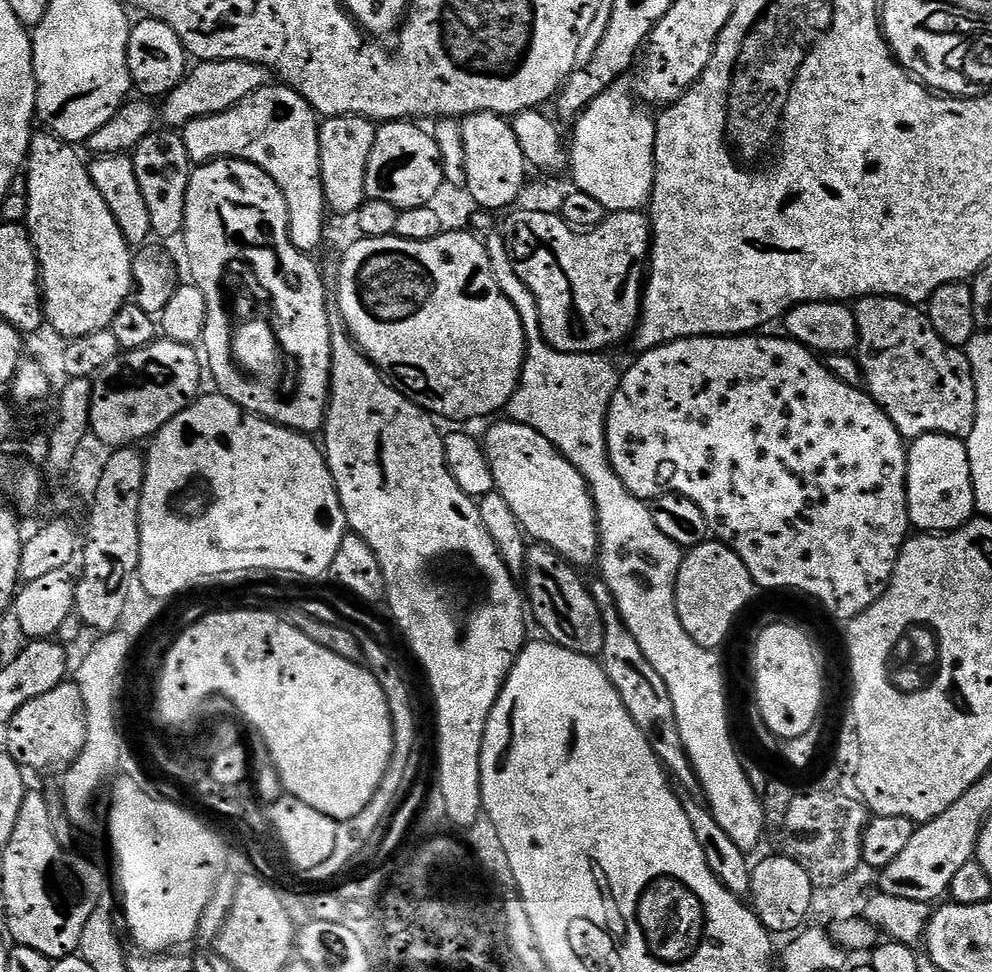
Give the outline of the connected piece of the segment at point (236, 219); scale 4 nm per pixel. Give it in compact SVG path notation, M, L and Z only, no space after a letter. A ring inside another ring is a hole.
M221 158L218 160L210 160L207 164L193 167L192 177L188 183L186 190L186 222L182 233L182 241L184 240L184 252L188 255L188 268L192 271L190 276L191 283L198 286L198 290L202 290L202 294L206 294L206 300L210 300L210 304L206 304L206 326L204 327L204 338L202 341L202 352L206 357L206 368L212 371L212 376L216 379L216 384L221 393L227 396L229 400L245 412L251 412L257 416L262 416L266 420L272 421L274 424L280 424L284 428L291 428L294 432L302 432L305 434L316 434L323 429L324 417L328 411L328 397L330 395L330 385L332 383L332 347L330 340L326 338L318 338L318 352L320 352L320 362L314 366L314 378L312 382L308 382L306 388L302 388L300 392L286 392L286 402L278 402L276 392L282 392L282 382L298 382L298 372L288 372L290 376L284 378L284 370L286 370L286 356L292 362L292 350L284 344L282 340L282 330L278 326L278 318L284 318L284 314L280 314L280 310L284 310L284 306L274 304L274 296L272 296L272 288L270 286L262 286L262 280L258 278L258 284L252 288L252 284L246 284L246 290L236 290L236 292L224 292L224 310L220 304L220 278L222 278L222 268L230 262L230 260L240 260L240 258L252 258L252 254L238 254L238 252L254 252L254 244L268 244L268 246L276 246L280 252L292 252L292 260L298 260L298 274L308 276L308 280L314 280L318 284L318 277L322 275L322 269L315 264L313 257L306 252L299 252L294 246L294 242L290 242L290 234L288 233L288 203L282 194L282 190L278 190L278 186L274 182L274 178L270 178L270 174L266 174L256 164L250 163L249 160L233 160L231 158ZM232 354L236 354L238 366L232 366ZM240 368L246 368L250 374L240 374Z

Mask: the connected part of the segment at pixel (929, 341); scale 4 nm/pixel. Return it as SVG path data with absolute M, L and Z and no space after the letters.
M865 296L855 301L854 311L858 326L854 352L864 372L866 391L888 415L890 422L894 422L900 435L909 441L935 432L967 438L976 421L976 383L967 355L942 342L934 326L930 326L927 315L907 300L898 300L895 296Z

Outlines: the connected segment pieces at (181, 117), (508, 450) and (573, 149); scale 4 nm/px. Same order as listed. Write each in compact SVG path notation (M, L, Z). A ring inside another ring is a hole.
M202 60L185 75L184 81L162 100L162 120L169 129L180 130L185 124L203 116L213 116L250 98L258 90L269 87L267 68L254 62L241 60ZM196 68L196 69L195 69ZM164 104L164 108L163 108Z
M507 418L501 420L501 424L482 436L484 453L494 474L495 491L510 502L510 510L514 510L514 518L518 518L529 541L544 544L573 566L595 565L600 555L600 533L596 530L596 504L588 492L586 478L538 430Z
M619 87L607 88L598 98L587 104L584 111L575 117L576 129L570 136L570 173L575 191L590 194L602 202L605 213L639 212L649 207L656 173L656 121L653 113L645 110L631 95L619 92Z

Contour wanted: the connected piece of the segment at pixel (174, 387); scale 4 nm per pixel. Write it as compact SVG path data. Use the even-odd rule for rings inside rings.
M157 338L146 347L139 348L134 360L136 368L128 372L132 379L129 388L120 388L108 396L107 375L100 374L92 380L92 409L88 426L91 435L97 436L108 450L136 446L141 443L139 440L147 441L202 392L202 356L193 345Z

